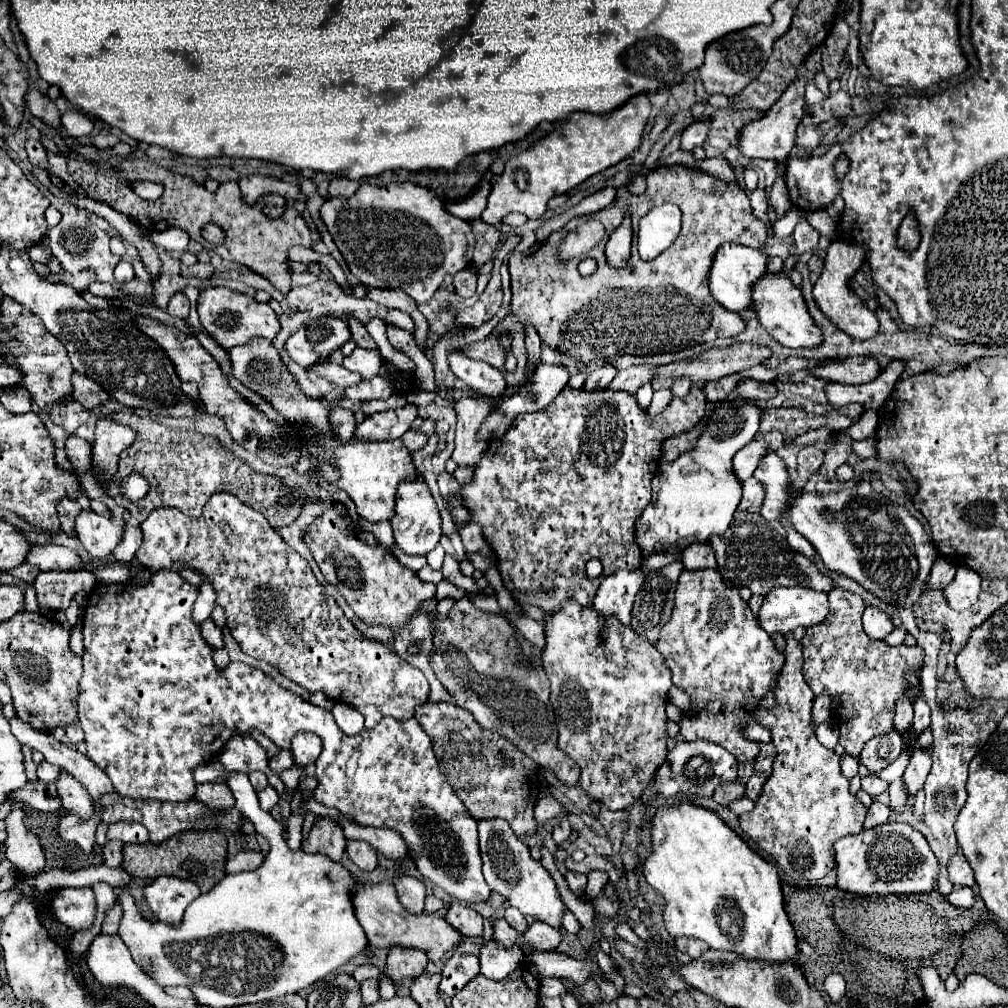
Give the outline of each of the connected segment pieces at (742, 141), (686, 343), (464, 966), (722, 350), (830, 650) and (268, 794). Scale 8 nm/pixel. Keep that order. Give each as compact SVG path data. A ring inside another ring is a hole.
M799 77L793 81L793 85L787 87L787 91L781 95L779 103L767 111L765 117L751 121L741 129L739 137L739 149L745 157L749 159L771 159L775 163L785 165L791 149L795 147L795 131L799 121L803 119L805 113L805 87L807 87L807 77Z
M665 165L665 167L659 167L655 171L645 171L645 167L639 167L637 171L631 173L631 177L633 175L645 175L645 181L647 181L645 193L633 195L628 189L628 185L624 184L617 189L617 201L613 207L603 209L601 213L595 213L595 215L585 215L585 219L599 219L607 231L605 239L595 249L591 249L589 253L561 261L559 259L559 245L567 235L565 229L553 233L545 243L541 243L541 247L533 255L523 255L519 251L511 253L509 273L511 273L511 293L513 293L513 301L511 301L513 315L503 321L503 333L511 335L511 353L517 357L517 363L519 363L515 373L509 373L505 369L507 351L501 343L497 343L495 335L487 337L485 341L461 347L461 351L465 351L465 355L469 355L471 359L477 359L477 361L485 361L491 367L499 369L505 375L509 385L519 385L523 381L525 363L527 363L527 349L525 349L525 335L523 335L525 325L533 325L537 329L541 341L545 341L549 347L565 351L567 355L573 355L583 363L595 361L595 349L597 349L597 359L599 359L599 355L605 355L605 359L607 359L613 355L671 353L671 351L681 351L681 349L687 349L687 347L693 347L699 343L709 343L709 341L715 341L719 337L735 337L735 335L739 335L739 331L745 329L745 321L737 313L727 311L723 305L719 305L711 297L709 269L713 265L713 257L715 257L717 249L723 243L739 243L745 247L763 247L765 245L767 223L753 217L751 207L747 205L747 195L739 189L737 183L723 183L709 173L703 173L701 169L693 169L693 167L685 167L685 165ZM667 201L679 205L679 209L683 213L681 235L669 247L669 251L661 253L653 261L641 261L641 257L637 253L637 237L635 237L627 265L623 269L611 267L607 263L607 257L605 257L605 245L609 241L609 235L621 225L623 213L627 209L631 211L631 225L633 225L633 231L637 231L639 219L643 215L647 215L653 207L659 207ZM587 257L597 261L597 271L593 275L583 277L577 271L577 265Z
M453 953L441 971L443 979L439 983L439 991L447 997L453 997L461 991L473 977L479 975L479 959L475 955L461 955Z
M735 343L729 347L711 348L699 355L701 357L691 357L663 365L657 369L657 375L663 379L689 377L695 385L703 385L707 381L739 373L743 369L771 359L771 349L753 343Z
M835 587L835 591L829 593L829 615L815 627L809 627L803 637L803 659L805 659L803 675L815 695L827 689L831 697L837 697L837 719L843 719L839 723L839 731L841 731L839 743L845 747L845 751L851 757L859 757L859 751L863 749L863 743L867 743L867 739L875 735L883 735L883 731L889 731L893 727L895 699L899 699L899 695L903 695L907 687L903 675L907 671L919 673L919 663L923 661L923 649L917 645L915 647L907 647L907 645L891 647L885 641L871 639L861 627L863 611L865 611L865 603L859 595Z
M267 785L261 793L257 793L257 799L259 799L259 803L261 803L259 807L263 807L263 811L271 811L273 805L279 801L279 795L271 785Z

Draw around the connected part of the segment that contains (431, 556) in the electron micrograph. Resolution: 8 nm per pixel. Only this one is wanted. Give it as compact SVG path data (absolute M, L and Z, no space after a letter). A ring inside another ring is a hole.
M437 545L437 547L435 547L435 549L431 549L425 557L427 557L427 565L431 565L433 569L441 569L441 563L443 563L443 557L445 557L443 547L441 547L441 545Z

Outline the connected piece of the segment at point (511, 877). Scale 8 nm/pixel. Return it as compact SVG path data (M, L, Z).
M481 819L479 823L479 847L483 857L483 875L489 887L501 893L511 907L519 909L523 915L531 915L553 927L561 925L561 915L567 907L561 901L557 885L549 871L529 855L529 847L513 833L509 823L503 819Z

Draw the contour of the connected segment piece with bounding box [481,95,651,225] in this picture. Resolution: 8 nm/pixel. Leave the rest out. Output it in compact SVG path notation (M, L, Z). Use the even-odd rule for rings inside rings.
M637 95L629 103L607 115L573 113L573 119L569 123L557 127L551 135L535 143L535 147L517 157L511 157L505 163L503 175L493 181L487 209L483 211L481 219L489 225L499 225L501 219L513 211L523 213L529 219L541 219L551 197L563 195L591 175L597 175L607 167L631 157L641 145L649 113L651 103L647 95Z

